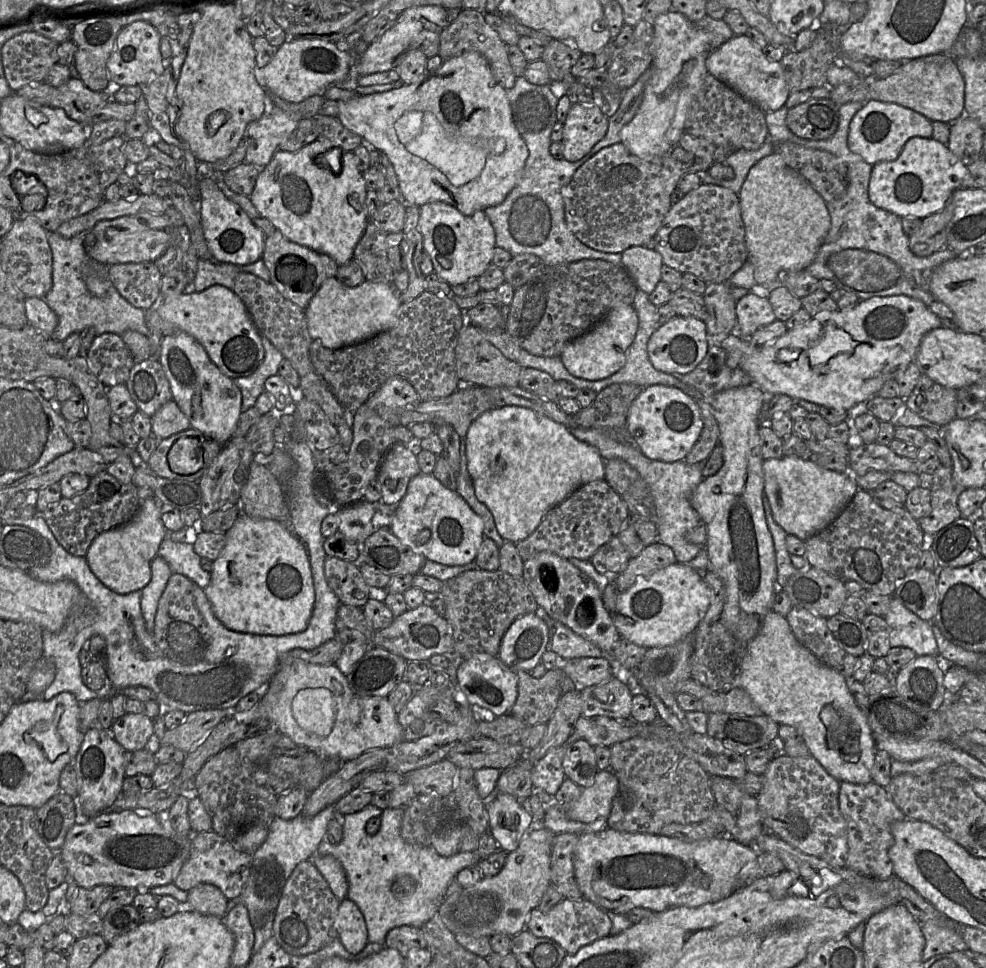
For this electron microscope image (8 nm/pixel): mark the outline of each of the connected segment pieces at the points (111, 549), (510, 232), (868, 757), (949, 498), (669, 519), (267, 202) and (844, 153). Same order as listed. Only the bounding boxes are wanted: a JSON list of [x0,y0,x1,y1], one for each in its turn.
[[85,497,171,594],[483,70,650,266],[735,611,878,784],[918,466,966,536],[570,428,709,574],[249,138,369,266],[695,102,958,307]]

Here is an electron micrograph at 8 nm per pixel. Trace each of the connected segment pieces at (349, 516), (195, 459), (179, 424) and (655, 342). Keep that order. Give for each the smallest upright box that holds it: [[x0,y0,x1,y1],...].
[[336,501,376,544],[167,438,204,475],[152,400,191,440],[647,316,708,376]]

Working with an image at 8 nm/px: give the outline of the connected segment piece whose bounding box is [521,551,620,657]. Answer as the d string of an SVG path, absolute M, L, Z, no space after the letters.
M548 551L535 553L525 560L521 576L544 614L598 646L602 651L601 657L612 652L620 636L612 614L604 607L601 593L589 576L569 560Z

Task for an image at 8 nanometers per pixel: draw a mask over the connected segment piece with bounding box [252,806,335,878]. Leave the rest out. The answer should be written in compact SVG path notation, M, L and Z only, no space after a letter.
M329 806L312 817L301 814L294 819L285 820L274 816L268 823L266 840L252 853L252 868L268 860L274 860L280 866L283 875L286 878L289 877L300 862L311 861L311 858L317 854L318 847L326 837L328 824L333 817L335 817L334 806Z

